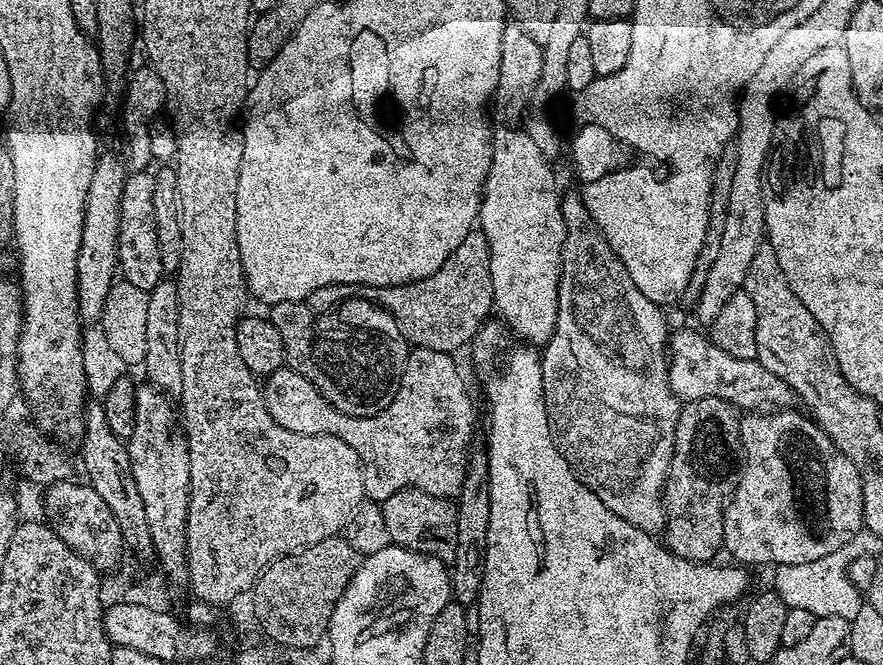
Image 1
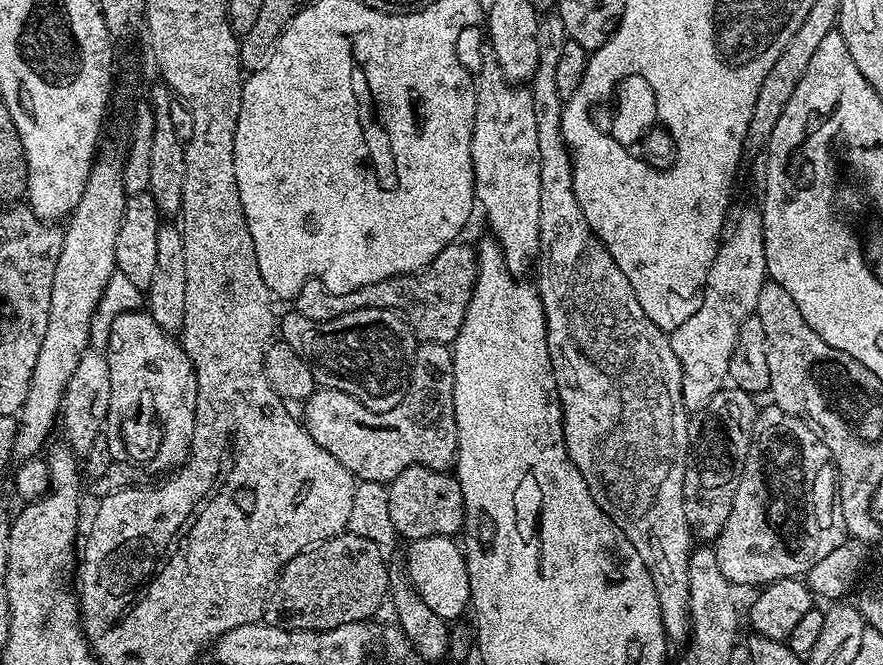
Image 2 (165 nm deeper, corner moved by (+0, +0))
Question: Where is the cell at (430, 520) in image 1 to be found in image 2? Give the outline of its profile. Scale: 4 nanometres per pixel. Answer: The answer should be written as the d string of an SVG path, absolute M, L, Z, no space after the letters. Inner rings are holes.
M415 464L402 470L402 474L398 474L398 478L390 481L388 493L390 494L390 519L394 521L397 537L404 539L405 536L405 541L411 542L422 538L434 538L435 536L455 537L464 527L462 486L451 471L439 472Z

